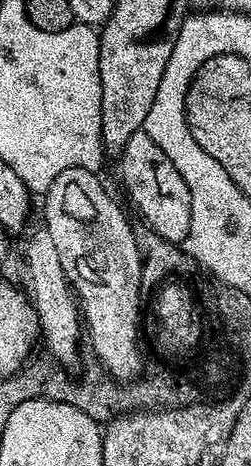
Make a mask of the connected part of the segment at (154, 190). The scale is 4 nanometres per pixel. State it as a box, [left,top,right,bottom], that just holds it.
[118,131,190,243]

